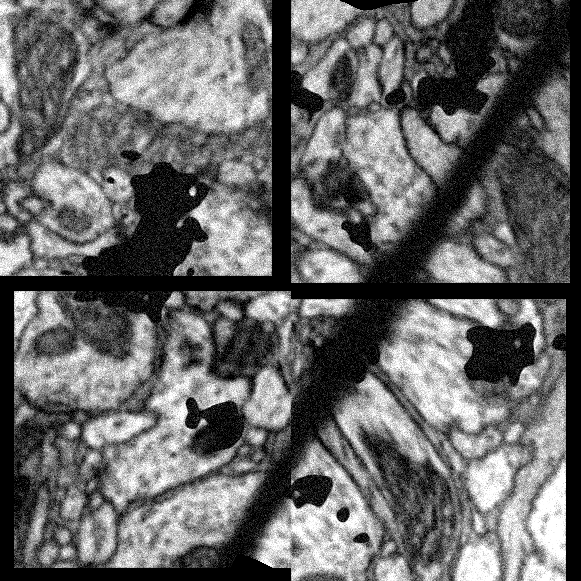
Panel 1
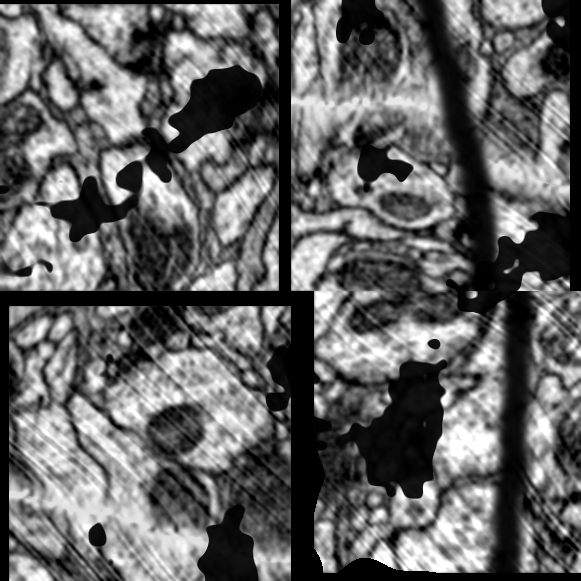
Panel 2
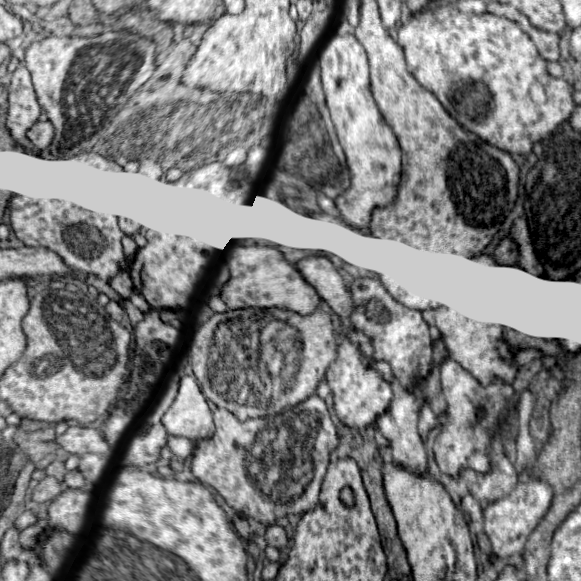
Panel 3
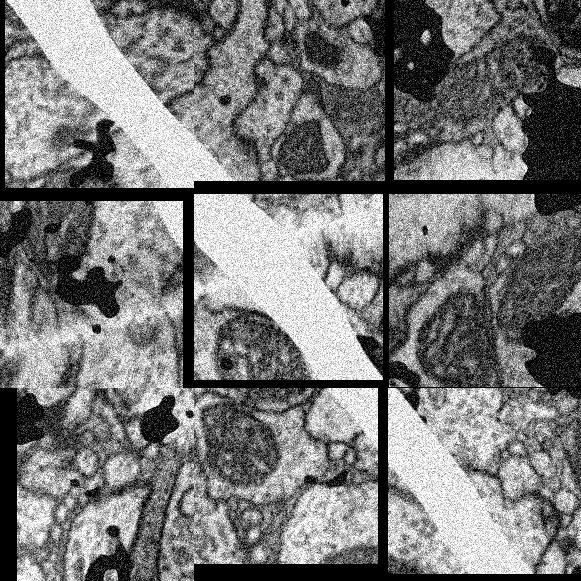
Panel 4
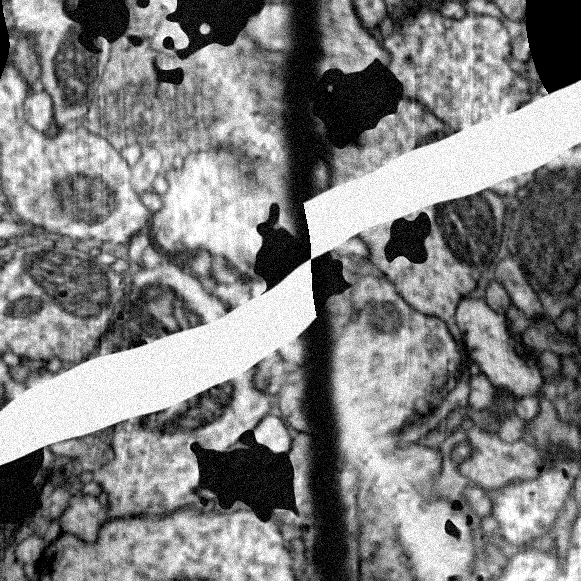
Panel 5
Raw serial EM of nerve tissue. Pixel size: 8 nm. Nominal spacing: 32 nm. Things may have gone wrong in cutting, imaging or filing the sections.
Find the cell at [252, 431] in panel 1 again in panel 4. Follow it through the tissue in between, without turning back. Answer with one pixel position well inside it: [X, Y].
[336, 450]

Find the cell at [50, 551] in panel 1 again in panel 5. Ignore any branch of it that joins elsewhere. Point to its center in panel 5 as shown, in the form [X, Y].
[17, 580]

